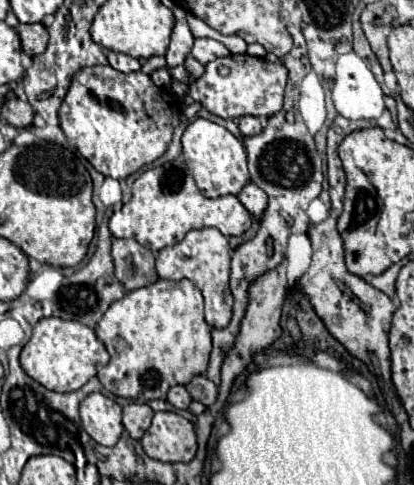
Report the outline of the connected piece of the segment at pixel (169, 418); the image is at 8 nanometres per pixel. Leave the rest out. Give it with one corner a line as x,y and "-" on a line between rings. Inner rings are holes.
171,411
155,413
151,427
141,437
141,445
151,459
163,463
187,463
197,453
193,423

